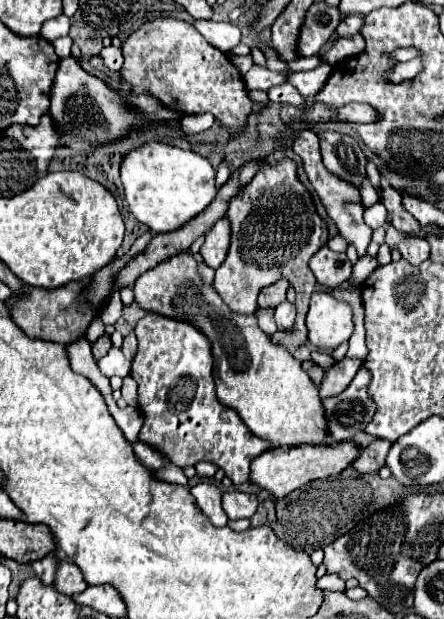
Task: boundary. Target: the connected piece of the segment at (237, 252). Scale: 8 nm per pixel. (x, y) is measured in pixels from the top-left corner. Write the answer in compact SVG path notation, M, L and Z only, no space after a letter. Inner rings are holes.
M284 159L274 167L264 163L252 183L248 183L240 195L230 201L228 219L232 223L232 243L226 261L216 269L214 289L232 311L254 313L258 291L282 277L288 279L296 289L296 329L277 331L272 340L288 351L298 349L308 339L304 317L316 285L308 261L320 247L326 245L328 229L318 217L308 189L296 177L296 163L292 159Z

